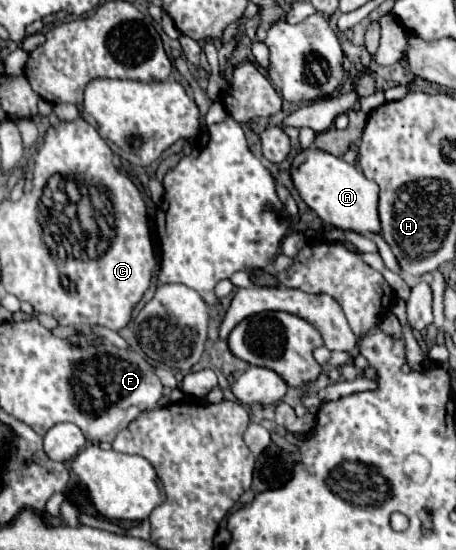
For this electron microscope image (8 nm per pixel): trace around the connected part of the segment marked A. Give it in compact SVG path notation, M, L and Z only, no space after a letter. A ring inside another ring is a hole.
M317 148L301 150L291 166L293 184L299 190L299 196L307 206L329 226L351 230L357 234L381 234L379 222L379 186L373 180L367 180L353 164L347 164L343 158L327 154Z

